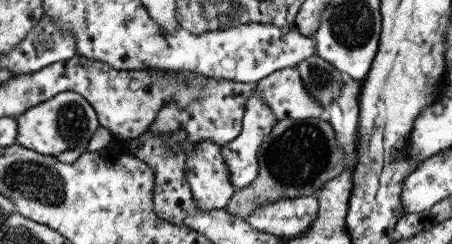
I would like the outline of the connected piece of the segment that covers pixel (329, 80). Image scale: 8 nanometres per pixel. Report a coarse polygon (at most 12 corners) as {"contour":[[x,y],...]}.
{"contour":[[316,54],[300,62],[306,92],[323,107],[343,86],[340,70]]}

